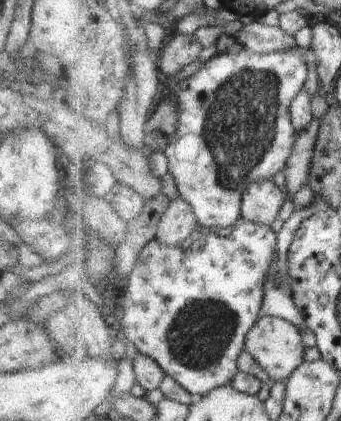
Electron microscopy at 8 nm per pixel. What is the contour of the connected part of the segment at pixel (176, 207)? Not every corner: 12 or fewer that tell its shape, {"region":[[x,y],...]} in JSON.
{"region":[[180,195],[163,215],[157,238],[182,246],[199,223]]}

